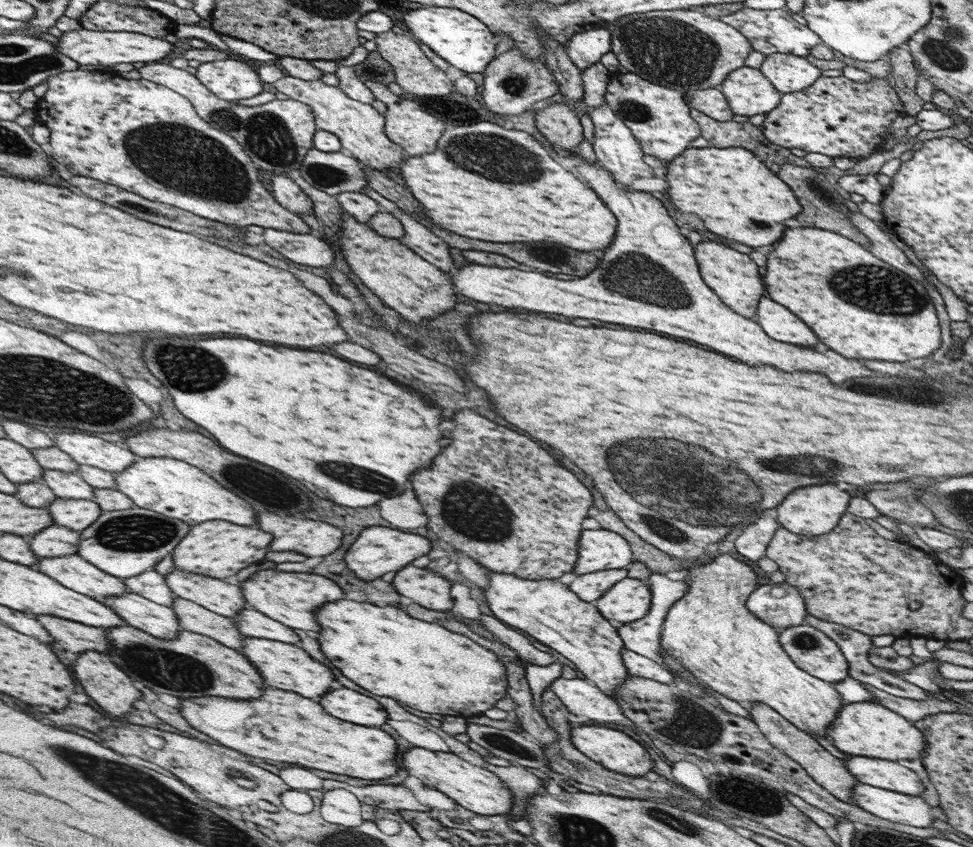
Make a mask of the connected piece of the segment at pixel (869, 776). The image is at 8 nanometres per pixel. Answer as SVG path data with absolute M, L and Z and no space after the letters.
M848 755L843 763L862 784L912 796L918 796L925 789L916 771L908 769L906 763L854 755Z

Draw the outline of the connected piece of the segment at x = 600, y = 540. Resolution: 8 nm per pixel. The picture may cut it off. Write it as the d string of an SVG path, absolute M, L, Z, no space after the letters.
M602 528L597 530L584 529L581 532L575 574L624 569L633 562L631 546L620 534Z

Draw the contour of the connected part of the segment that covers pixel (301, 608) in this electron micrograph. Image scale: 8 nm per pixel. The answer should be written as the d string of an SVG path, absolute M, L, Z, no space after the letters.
M260 570L254 572L248 580L244 580L240 586L244 586L243 595L249 608L262 612L266 616L300 630L320 630L320 626L314 620L314 612L318 606L326 602L334 602L344 598L338 583L332 579L320 576L315 570L310 573L281 572L276 570Z

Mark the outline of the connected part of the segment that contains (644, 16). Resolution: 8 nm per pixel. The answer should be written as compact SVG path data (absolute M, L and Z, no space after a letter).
M690 9L627 14L617 18L607 29L611 34L611 51L622 67L652 84L677 90L683 95L688 91L706 90L722 84L733 70L744 66L746 57L753 50L750 41L739 30L720 19L715 20Z

